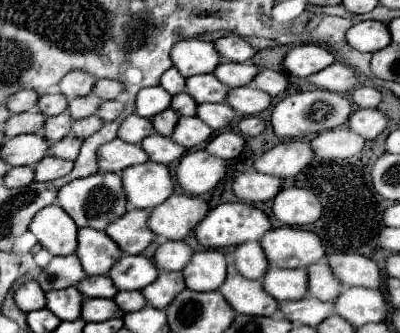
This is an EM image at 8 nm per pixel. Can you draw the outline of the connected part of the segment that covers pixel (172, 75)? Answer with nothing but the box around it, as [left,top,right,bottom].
[160,67,186,95]

